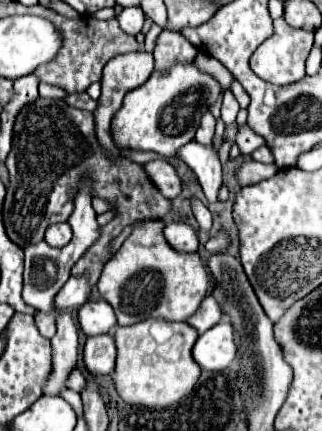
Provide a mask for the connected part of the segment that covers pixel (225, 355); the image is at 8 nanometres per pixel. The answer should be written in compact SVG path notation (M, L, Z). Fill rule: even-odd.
M218 322L200 334L192 348L192 358L202 370L208 372L220 372L228 368L236 358L234 330L226 322Z

